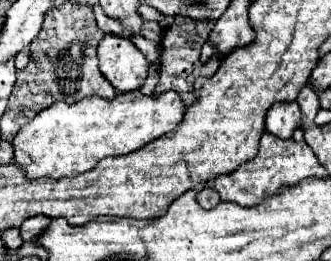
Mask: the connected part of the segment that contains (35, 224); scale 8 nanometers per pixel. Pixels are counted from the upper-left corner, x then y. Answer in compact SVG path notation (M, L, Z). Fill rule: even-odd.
M34 216L34 218L28 218L22 228L20 228L20 234L22 234L22 240L24 242L34 242L34 238L38 238L38 234L42 234L42 228L50 226L50 218L46 216Z

